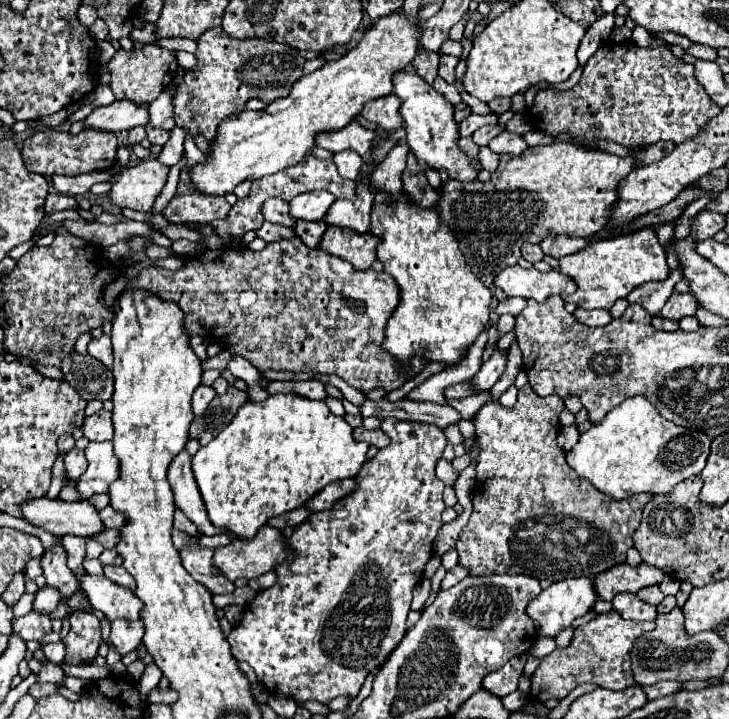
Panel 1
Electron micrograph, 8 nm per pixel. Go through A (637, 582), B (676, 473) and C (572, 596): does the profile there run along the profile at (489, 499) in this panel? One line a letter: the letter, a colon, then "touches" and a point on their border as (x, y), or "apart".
A: touches (609, 567)
B: touches (598, 488)
C: touches (574, 577)

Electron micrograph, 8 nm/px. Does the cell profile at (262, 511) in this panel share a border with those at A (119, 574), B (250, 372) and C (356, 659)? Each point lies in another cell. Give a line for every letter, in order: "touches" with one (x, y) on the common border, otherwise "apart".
A: apart
B: touches (258, 401)
C: touches (360, 468)

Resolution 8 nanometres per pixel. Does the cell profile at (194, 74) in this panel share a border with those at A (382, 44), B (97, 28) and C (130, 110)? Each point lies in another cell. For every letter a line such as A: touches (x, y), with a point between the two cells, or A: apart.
A: touches (288, 92)
B: apart
C: apart

